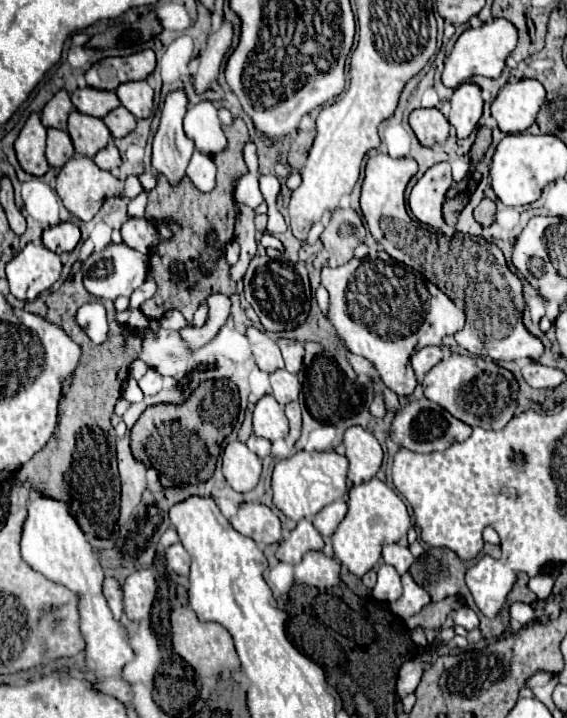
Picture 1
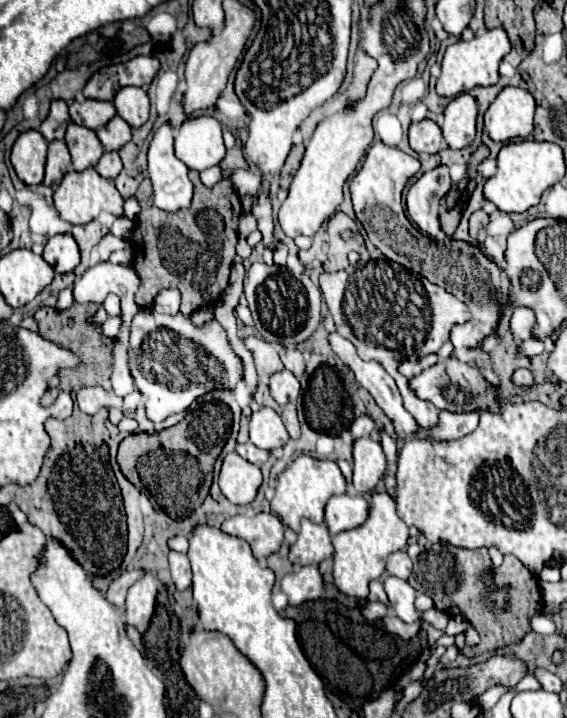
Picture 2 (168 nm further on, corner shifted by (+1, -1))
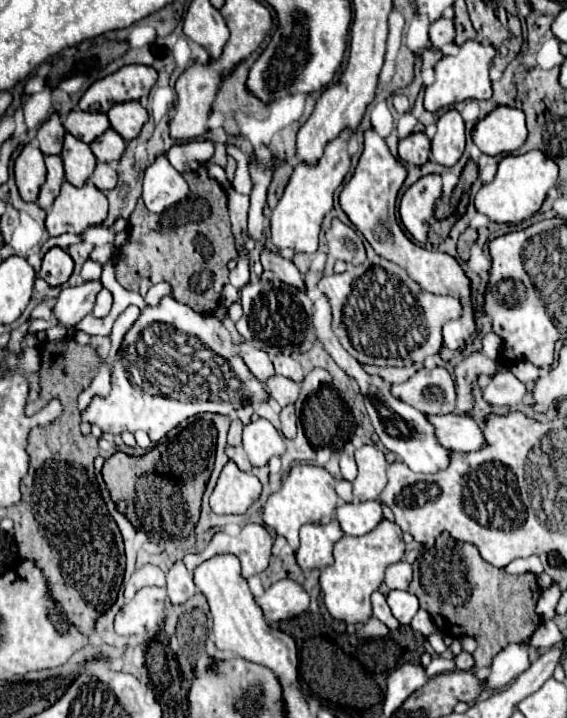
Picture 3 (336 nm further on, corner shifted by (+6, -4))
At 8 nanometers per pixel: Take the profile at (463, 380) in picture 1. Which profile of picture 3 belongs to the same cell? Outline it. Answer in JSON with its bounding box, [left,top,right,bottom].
[391,367,455,415]

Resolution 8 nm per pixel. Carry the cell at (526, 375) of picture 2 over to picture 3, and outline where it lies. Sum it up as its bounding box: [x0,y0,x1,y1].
[483,373,525,407]

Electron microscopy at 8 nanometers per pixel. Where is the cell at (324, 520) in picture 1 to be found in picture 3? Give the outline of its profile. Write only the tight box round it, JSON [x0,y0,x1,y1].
[335,501,383,535]

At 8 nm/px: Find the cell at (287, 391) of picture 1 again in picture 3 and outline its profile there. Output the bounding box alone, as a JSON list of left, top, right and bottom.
[265,375,301,405]

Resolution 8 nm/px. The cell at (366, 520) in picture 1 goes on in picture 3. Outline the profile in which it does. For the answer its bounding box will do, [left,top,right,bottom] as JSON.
[319,519,405,623]

